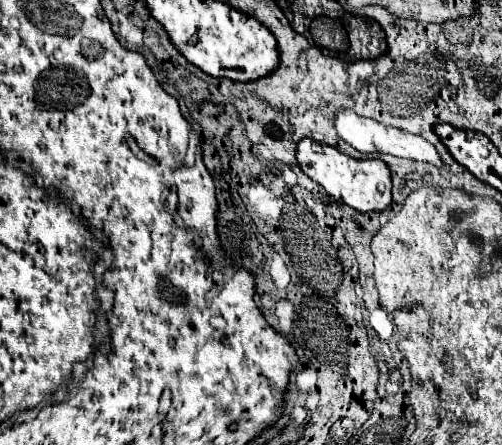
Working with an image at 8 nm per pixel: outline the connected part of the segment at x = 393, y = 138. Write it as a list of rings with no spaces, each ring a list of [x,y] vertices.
[[[337,109],[335,111],[335,129],[339,133],[339,137],[343,141],[347,141],[349,145],[353,145],[355,149],[359,151],[365,151],[365,153],[389,153],[389,155],[395,155],[395,157],[405,157],[405,159],[413,159],[413,161],[425,161],[425,163],[433,163],[433,165],[441,165],[441,159],[439,159],[439,153],[437,149],[425,141],[423,137],[419,135],[411,135],[411,133],[405,133],[401,129],[395,129],[395,127],[385,127],[381,125],[379,121],[375,119],[369,119],[369,117],[361,117],[357,115],[355,111],[349,111],[349,109]]]

